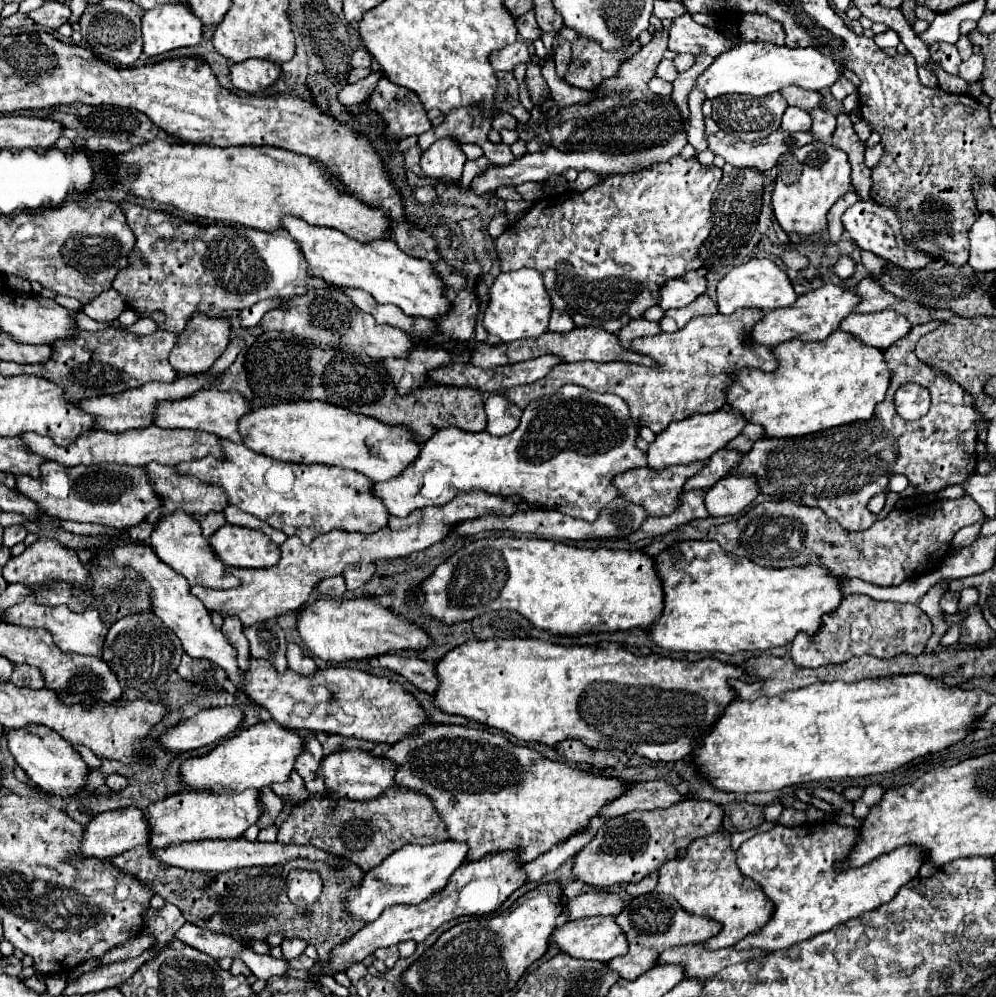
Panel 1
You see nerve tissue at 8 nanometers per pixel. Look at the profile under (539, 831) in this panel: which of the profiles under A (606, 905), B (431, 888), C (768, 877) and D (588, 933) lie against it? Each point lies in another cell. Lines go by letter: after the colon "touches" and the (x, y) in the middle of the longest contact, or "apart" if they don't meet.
A: apart
B: touches (462, 842)
C: apart
D: apart

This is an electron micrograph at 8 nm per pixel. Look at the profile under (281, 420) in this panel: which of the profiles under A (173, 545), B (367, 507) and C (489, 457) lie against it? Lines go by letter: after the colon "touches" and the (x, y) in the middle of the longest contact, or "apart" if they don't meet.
A: apart
B: touches (308, 463)
C: touches (403, 471)

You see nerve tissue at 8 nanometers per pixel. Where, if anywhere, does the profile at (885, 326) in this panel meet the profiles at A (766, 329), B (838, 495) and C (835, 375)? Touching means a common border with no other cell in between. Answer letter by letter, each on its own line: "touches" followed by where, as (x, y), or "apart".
A: touches (843, 319)
B: touches (899, 339)
C: touches (861, 340)

